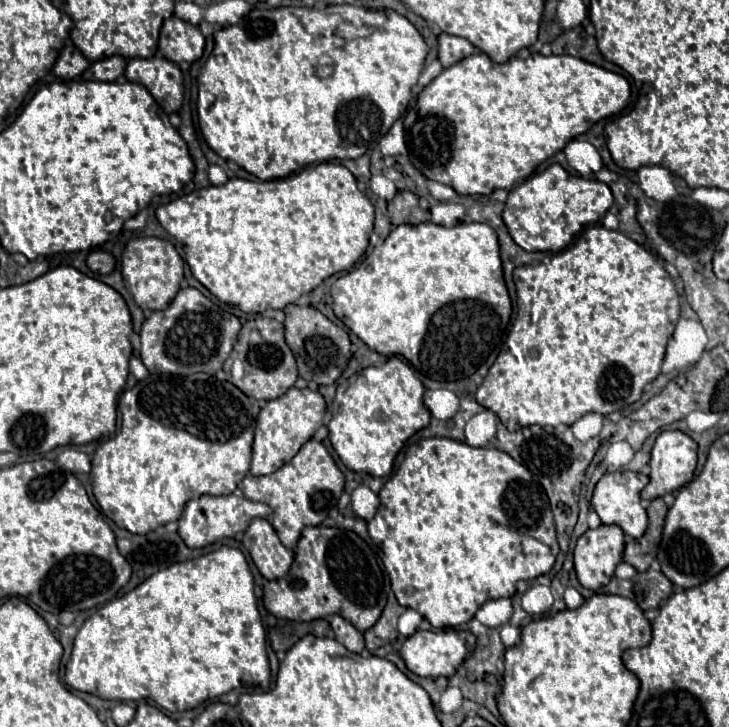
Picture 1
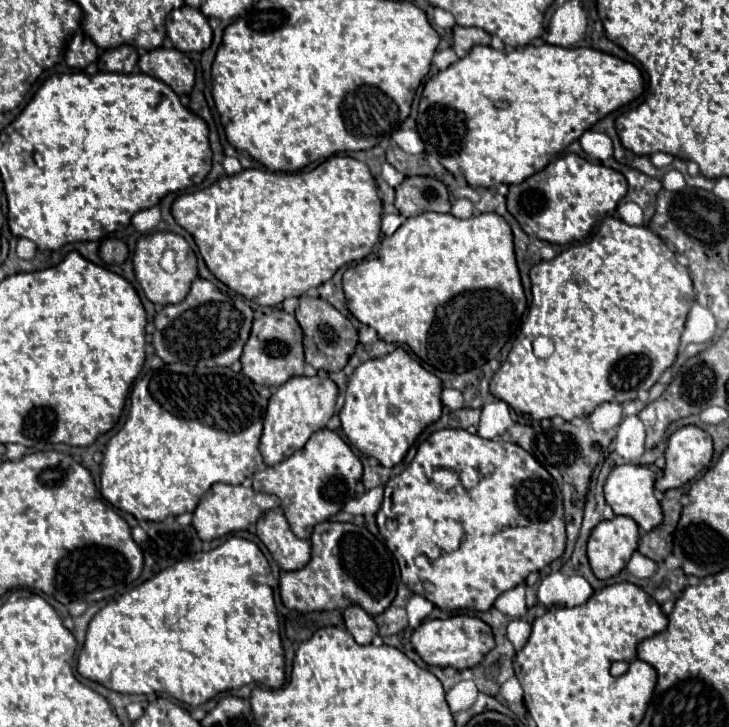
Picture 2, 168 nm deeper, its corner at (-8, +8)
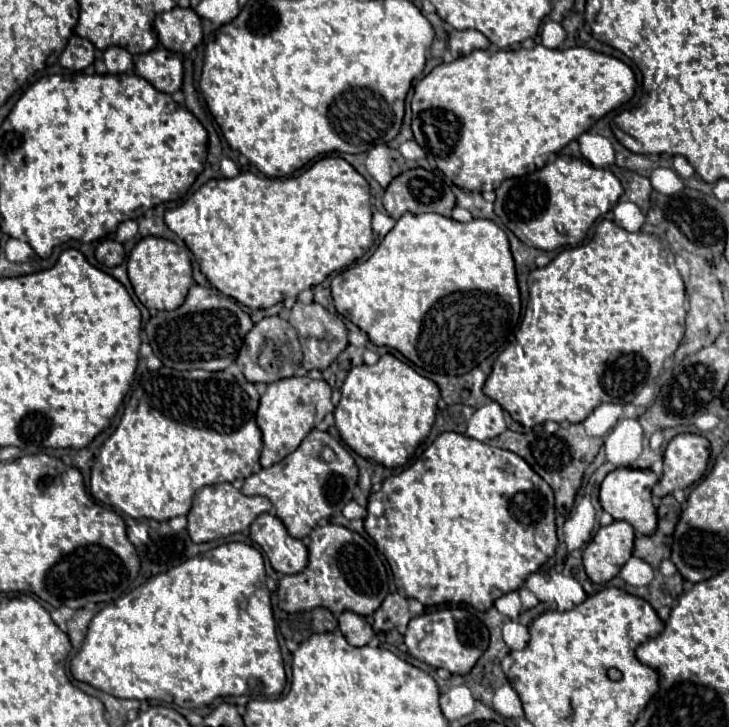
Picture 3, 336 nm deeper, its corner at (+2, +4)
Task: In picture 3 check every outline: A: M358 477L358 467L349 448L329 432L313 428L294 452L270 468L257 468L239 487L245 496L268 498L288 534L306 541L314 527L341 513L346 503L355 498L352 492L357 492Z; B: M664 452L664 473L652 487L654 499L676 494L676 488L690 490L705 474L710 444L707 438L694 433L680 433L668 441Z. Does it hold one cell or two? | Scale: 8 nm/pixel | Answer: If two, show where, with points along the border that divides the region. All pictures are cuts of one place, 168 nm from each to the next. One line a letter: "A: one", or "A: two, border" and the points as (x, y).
A: one
B: one

